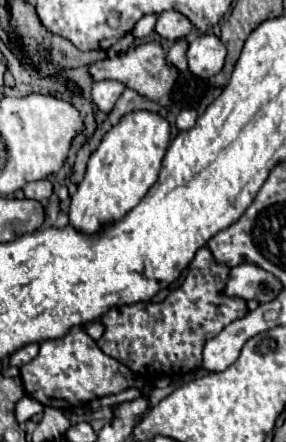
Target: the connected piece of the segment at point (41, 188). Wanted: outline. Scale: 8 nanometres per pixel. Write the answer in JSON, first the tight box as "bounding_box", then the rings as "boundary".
{"bounding_box":[24,180,52,202],"boundary":[[[50,180],[28,182],[24,186],[24,194],[26,194],[26,198],[38,200],[38,202],[46,202],[50,198],[50,194],[52,194],[52,184],[50,184]]]}

